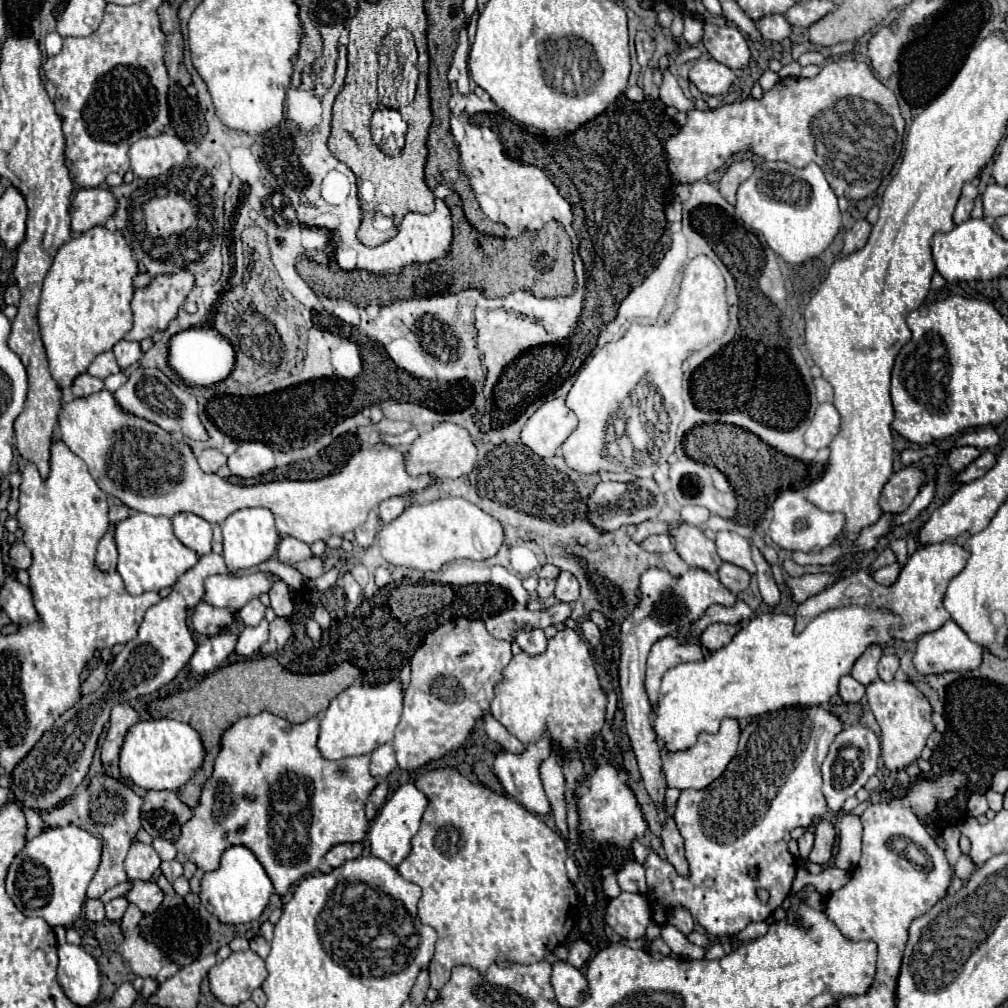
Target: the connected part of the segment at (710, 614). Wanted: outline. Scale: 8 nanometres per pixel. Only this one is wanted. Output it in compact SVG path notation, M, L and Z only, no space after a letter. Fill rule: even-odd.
M736 598L736 604L734 606L720 606L720 604L714 604L706 610L704 618L700 618L700 622L696 622L696 626L692 626L692 630L696 634L702 634L706 630L706 626L713 623L724 623L724 624L738 624L742 620L748 620L752 614L750 606Z

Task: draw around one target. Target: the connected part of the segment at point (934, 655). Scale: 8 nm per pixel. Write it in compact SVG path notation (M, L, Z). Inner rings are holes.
M948 620L942 628L928 632L918 638L918 648L914 654L914 666L920 674L940 674L940 672L968 672L976 670L982 664L984 646L972 642L966 632L954 622Z

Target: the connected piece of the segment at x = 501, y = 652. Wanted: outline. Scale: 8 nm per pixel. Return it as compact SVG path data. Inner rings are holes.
M458 618L452 622L446 622L446 624L438 626L434 632L430 632L426 636L424 644L412 656L412 680L406 688L404 712L402 712L400 724L396 728L396 736L392 740L398 766L404 770L416 770L416 768L428 764L430 760L438 760L446 752L462 746L464 740L470 736L476 720L482 718L484 712L490 710L490 702L494 698L494 684L500 682L502 668L510 660L512 660L510 642L492 638L488 634L488 630L484 628L482 620Z

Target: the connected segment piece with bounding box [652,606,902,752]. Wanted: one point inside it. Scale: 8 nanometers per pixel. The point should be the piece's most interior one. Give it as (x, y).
(766, 666)

